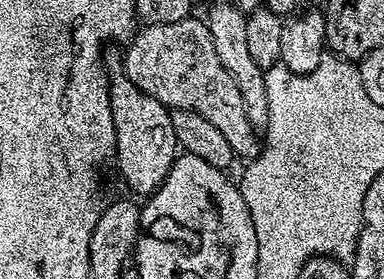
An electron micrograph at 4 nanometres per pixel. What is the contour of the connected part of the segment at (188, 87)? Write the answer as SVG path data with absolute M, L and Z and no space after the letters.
M195 18L140 26L126 44L127 55L122 56L124 73L134 85L168 109L192 111L205 117L205 121L221 129L240 160L250 161L261 150L260 140L259 143L255 140L257 128L245 113L245 101L241 101L237 81L229 77L225 65L221 65L221 57L217 57L206 22Z

